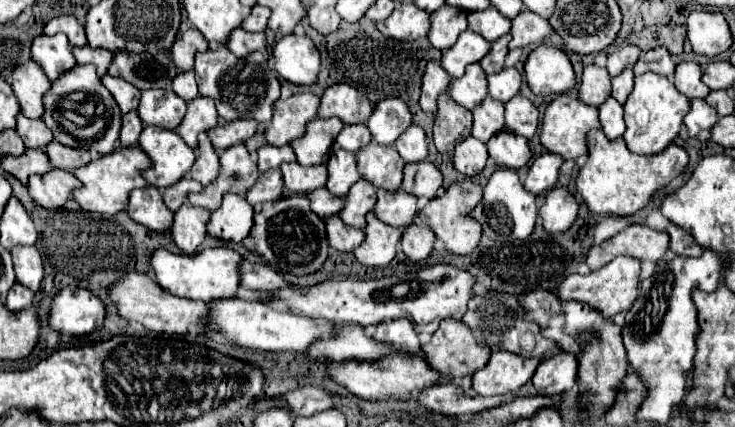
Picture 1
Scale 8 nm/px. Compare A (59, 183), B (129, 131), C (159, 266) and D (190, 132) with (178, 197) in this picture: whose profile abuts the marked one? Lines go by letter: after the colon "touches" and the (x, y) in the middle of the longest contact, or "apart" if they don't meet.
A: apart
B: apart
C: apart
D: apart

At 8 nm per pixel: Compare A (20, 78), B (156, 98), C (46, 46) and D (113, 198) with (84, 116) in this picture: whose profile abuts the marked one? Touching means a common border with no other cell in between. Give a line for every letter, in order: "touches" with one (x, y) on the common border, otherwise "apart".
A: touches (43, 98)
B: apart
C: touches (63, 71)
D: touches (110, 151)

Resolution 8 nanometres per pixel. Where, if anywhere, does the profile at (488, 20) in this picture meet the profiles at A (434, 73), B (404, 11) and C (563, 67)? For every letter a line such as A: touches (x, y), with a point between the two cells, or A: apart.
A: apart
B: apart
C: apart

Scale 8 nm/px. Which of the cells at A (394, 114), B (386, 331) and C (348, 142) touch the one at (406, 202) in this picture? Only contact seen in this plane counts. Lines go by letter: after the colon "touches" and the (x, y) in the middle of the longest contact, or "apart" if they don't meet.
A: apart
B: apart
C: apart

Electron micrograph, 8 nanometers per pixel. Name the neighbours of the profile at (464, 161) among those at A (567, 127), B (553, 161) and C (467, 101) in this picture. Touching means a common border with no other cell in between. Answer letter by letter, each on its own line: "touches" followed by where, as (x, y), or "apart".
A: apart
B: apart
C: apart

